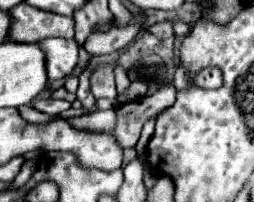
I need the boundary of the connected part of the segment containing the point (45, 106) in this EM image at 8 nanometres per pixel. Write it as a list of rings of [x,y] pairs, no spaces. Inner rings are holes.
[[[40,99],[40,101],[34,101],[34,107],[38,111],[50,113],[50,115],[58,115],[62,111],[68,111],[72,105],[68,101],[62,101],[62,99]]]

